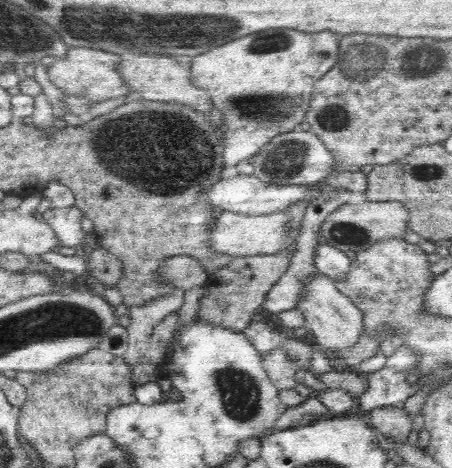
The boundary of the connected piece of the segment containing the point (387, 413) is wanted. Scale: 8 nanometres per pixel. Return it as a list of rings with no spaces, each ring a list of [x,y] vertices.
[[[401,405],[374,408],[370,412],[370,424],[392,443],[402,443],[413,429],[413,420]]]

